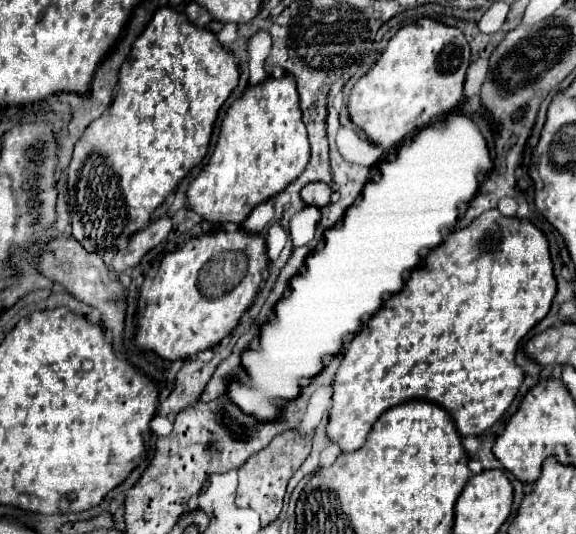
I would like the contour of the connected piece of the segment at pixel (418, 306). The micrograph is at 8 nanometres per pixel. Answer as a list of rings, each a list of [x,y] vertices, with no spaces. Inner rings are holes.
[[[491,209],[491,211],[485,211],[483,215],[479,215],[465,229],[453,231],[439,247],[435,247],[425,257],[425,261],[411,273],[411,277],[405,283],[405,287],[399,293],[395,293],[371,317],[371,321],[353,337],[353,341],[345,349],[343,361],[341,361],[341,365],[337,369],[337,375],[335,375],[335,381],[333,381],[333,405],[331,405],[331,411],[329,411],[327,437],[333,443],[337,443],[343,453],[357,451],[365,443],[365,439],[367,439],[373,423],[379,419],[379,415],[383,411],[387,411],[387,409],[391,409],[391,407],[395,407],[399,403],[411,401],[411,399],[423,399],[423,401],[437,403],[439,407],[443,407],[451,415],[451,419],[455,421],[455,427],[461,433],[461,437],[469,437],[469,435],[475,435],[477,437],[477,435],[481,435],[485,429],[489,429],[507,411],[507,407],[515,399],[515,393],[519,391],[519,385],[523,383],[523,377],[525,377],[523,371],[515,365],[515,353],[517,353],[519,341],[549,313],[551,301],[555,297],[555,289],[557,289],[557,283],[555,283],[555,277],[553,277],[553,265],[551,265],[551,257],[549,257],[547,239],[527,219],[503,217],[497,209]]]

